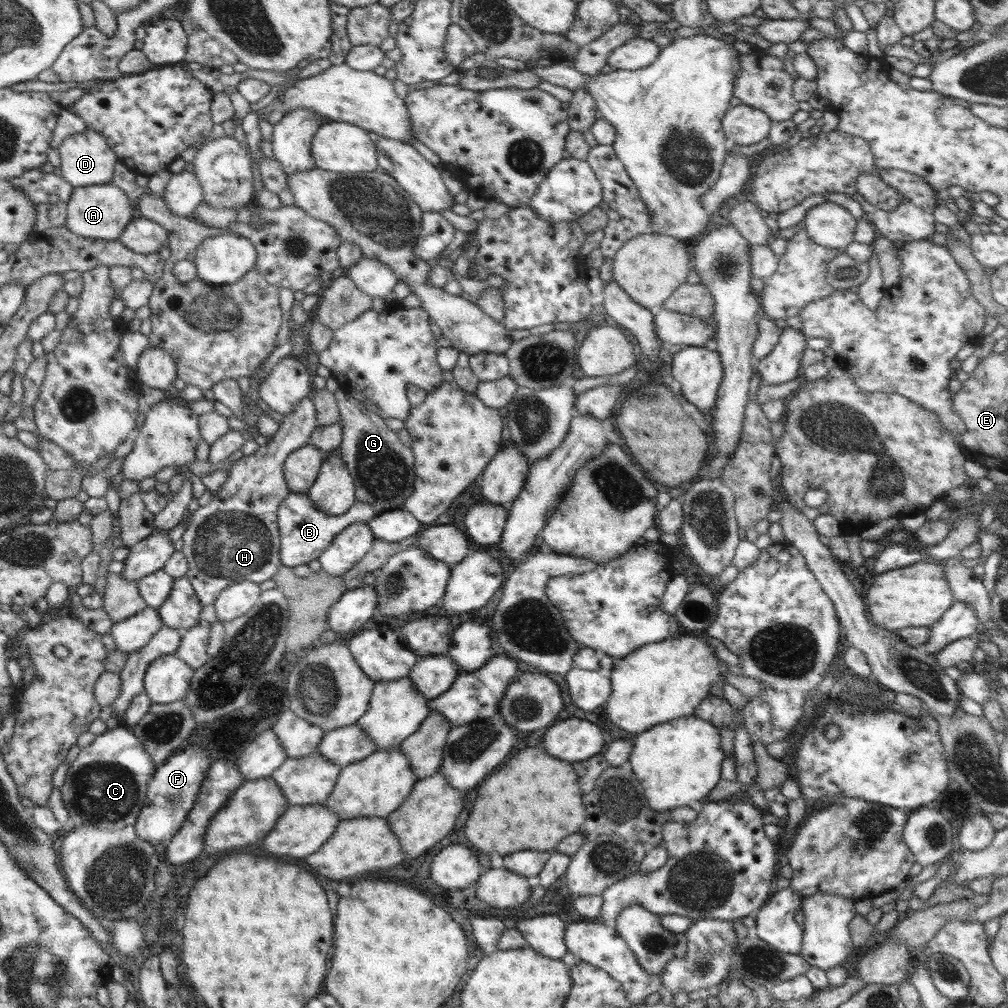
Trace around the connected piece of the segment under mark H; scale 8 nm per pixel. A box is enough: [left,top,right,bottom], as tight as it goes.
[181,396,316,605]

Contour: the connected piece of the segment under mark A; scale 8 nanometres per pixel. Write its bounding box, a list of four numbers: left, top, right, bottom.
[65,182,137,240]

